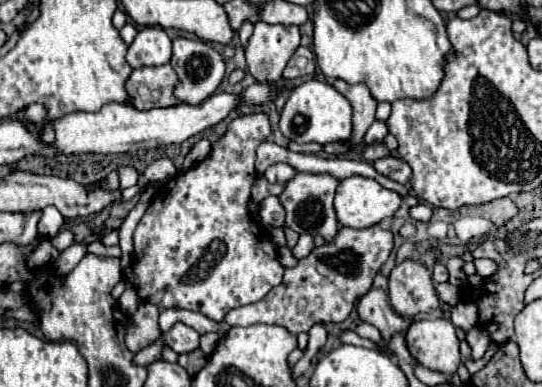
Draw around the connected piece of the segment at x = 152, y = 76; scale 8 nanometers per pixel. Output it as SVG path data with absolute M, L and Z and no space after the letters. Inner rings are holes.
M170 65L134 69L126 81L128 99L136 109L178 105L174 87L178 85L176 71Z

